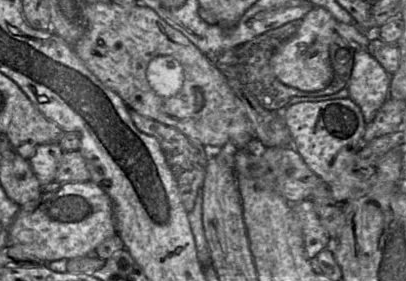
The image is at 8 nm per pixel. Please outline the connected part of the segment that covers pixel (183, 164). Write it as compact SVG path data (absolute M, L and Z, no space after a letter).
M129 108L128 112L133 124L139 131L154 137L158 141L165 160L176 178L181 201L187 212L190 212L193 210L196 199L202 189L206 165L214 150L202 146L174 127L167 126L156 120L145 117Z

